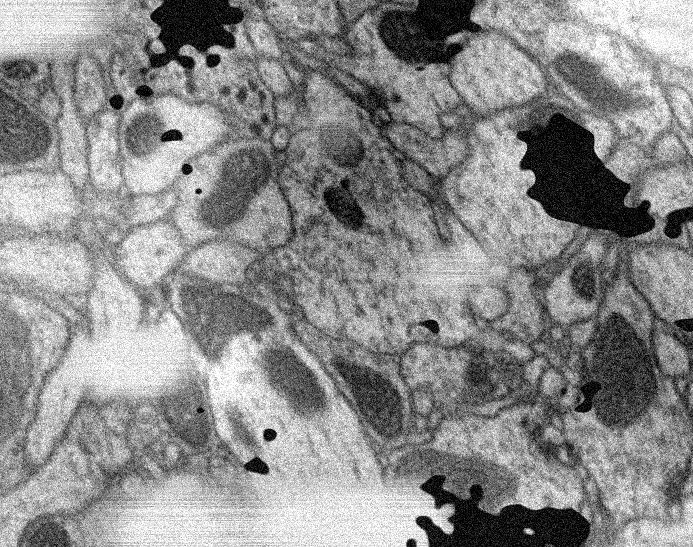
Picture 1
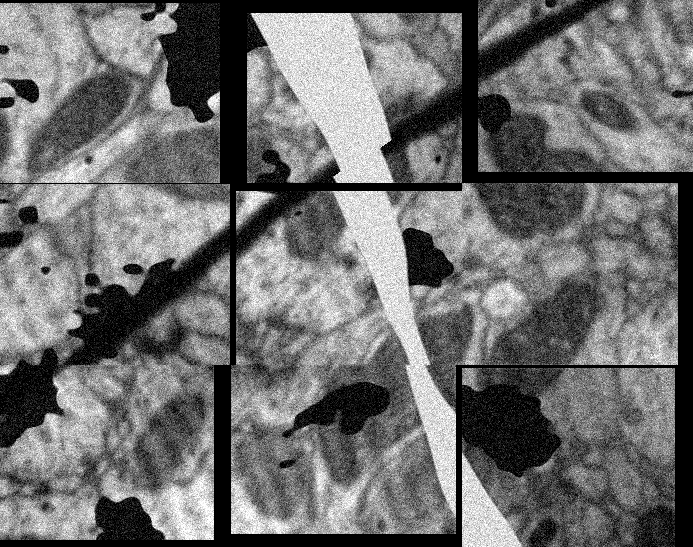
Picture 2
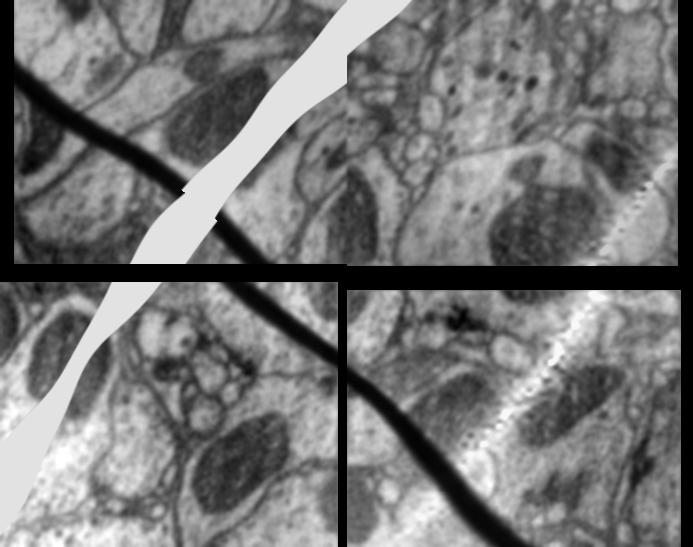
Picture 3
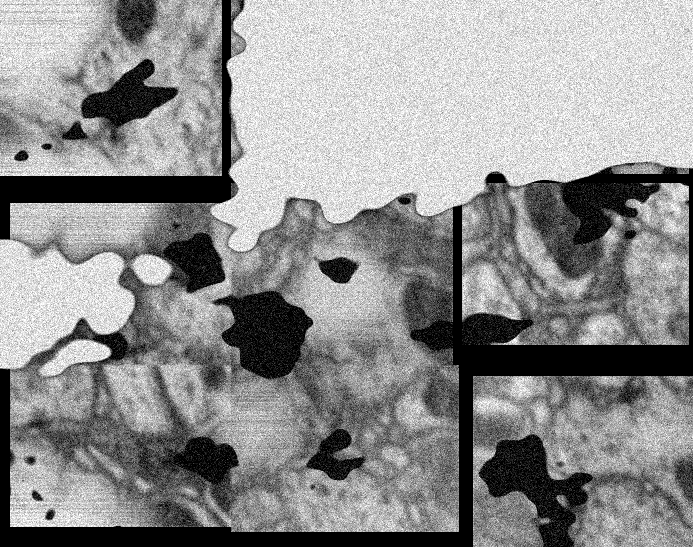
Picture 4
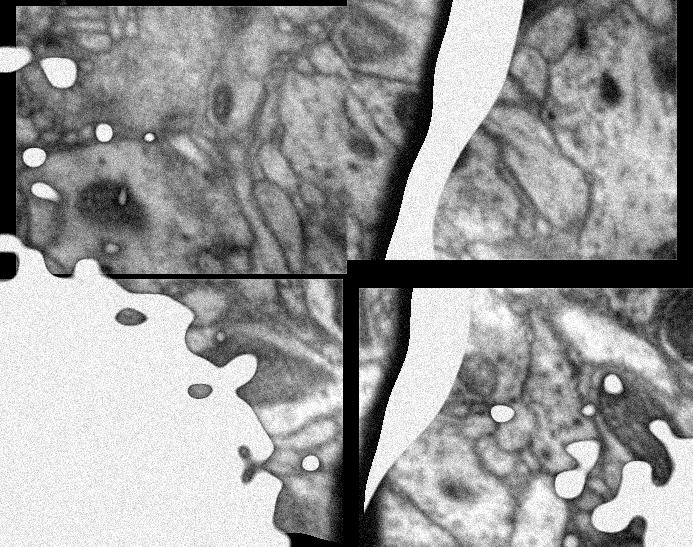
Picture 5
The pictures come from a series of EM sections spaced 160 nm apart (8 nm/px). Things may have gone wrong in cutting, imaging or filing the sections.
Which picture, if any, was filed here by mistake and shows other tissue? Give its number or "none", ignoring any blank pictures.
none

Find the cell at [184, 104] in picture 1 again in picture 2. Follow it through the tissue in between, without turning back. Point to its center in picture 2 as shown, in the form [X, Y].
[635, 144]

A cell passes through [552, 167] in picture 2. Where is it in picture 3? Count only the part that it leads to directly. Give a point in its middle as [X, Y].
[508, 230]

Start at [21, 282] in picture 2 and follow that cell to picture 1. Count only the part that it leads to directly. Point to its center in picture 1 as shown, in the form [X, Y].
[690, 296]

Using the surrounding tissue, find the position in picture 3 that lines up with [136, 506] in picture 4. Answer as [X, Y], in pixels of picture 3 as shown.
[122, 338]

